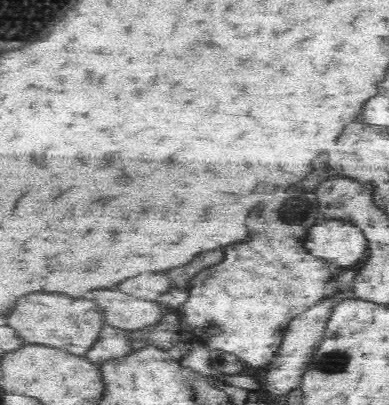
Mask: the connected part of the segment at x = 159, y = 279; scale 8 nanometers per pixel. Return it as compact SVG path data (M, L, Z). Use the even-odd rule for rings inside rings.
M140 273L136 277L130 277L130 279L124 279L122 283L118 283L118 289L122 293L153 302L158 302L161 293L171 287L170 281L162 273Z

